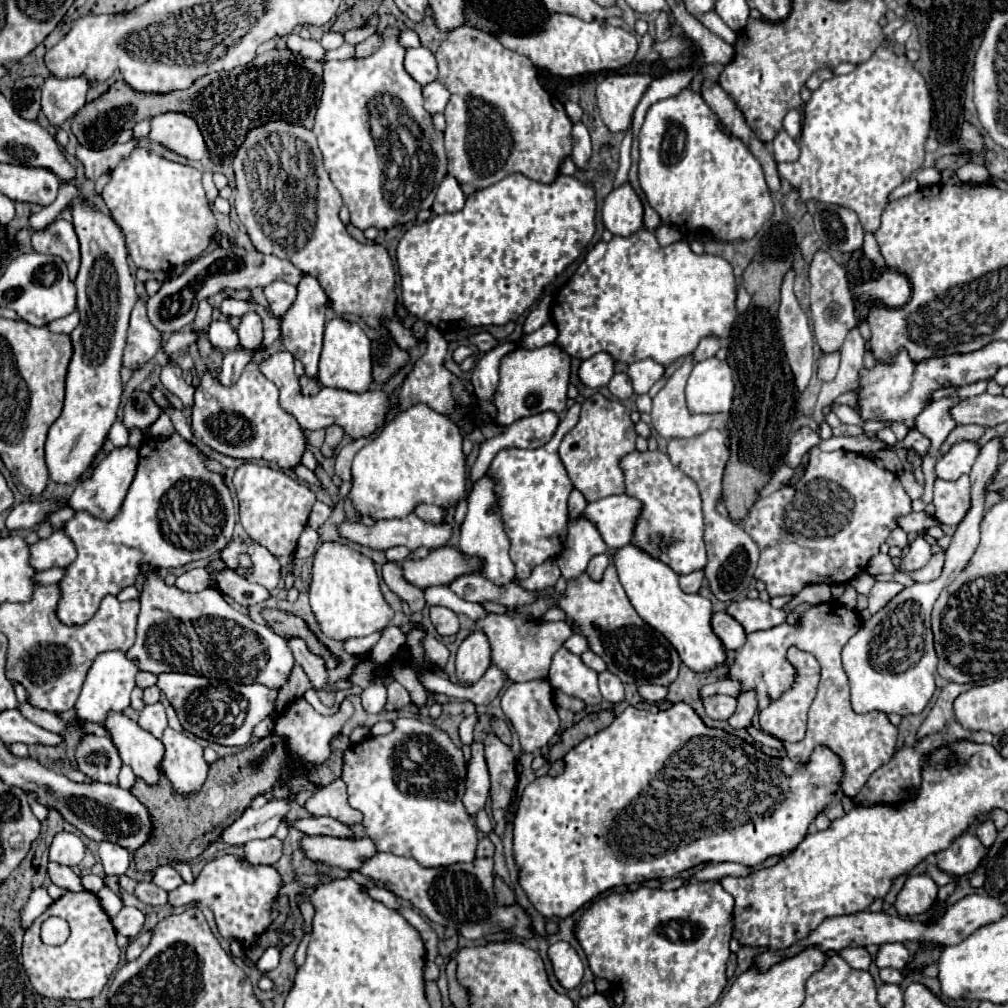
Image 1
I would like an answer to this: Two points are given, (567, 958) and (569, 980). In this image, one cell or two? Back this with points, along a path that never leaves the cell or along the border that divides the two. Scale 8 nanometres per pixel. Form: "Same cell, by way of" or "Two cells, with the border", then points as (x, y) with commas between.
Same cell, by way of (572, 956), (572, 966)

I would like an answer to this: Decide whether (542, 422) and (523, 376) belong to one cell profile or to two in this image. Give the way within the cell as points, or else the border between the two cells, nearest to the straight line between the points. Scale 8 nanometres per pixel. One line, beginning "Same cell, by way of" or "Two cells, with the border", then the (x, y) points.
Two cells, with the border (505, 428), (517, 419), (537, 415), (537, 413), (552, 411), (558, 414)

